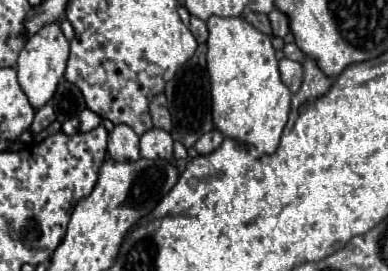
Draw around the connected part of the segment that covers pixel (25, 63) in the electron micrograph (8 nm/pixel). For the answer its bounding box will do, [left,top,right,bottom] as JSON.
[17,23,69,109]

